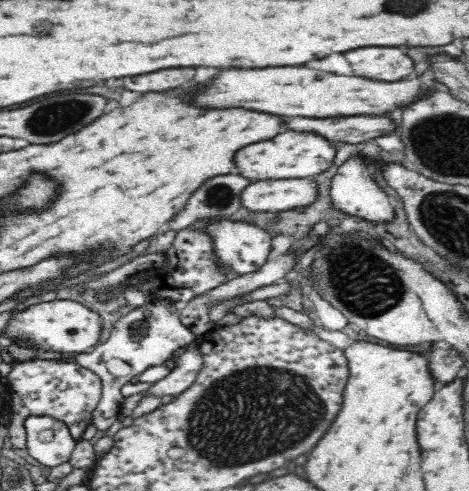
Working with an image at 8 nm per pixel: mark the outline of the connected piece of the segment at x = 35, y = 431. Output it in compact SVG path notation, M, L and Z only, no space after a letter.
M32 416L26 420L28 430L28 452L34 460L44 466L58 466L70 462L72 450L78 442L70 436L66 424L48 418L48 416Z

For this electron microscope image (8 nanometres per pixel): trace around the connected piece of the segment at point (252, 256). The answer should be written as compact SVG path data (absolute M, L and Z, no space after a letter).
M226 218L226 220L208 220L206 230L214 236L216 240L216 256L222 264L232 268L234 276L246 276L256 270L260 270L272 252L272 236L262 230L260 226L246 224L242 218Z

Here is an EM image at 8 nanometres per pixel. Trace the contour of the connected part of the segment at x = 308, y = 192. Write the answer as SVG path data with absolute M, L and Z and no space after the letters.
M284 178L284 180L260 180L248 186L242 192L242 206L244 214L248 212L282 212L282 210L302 210L302 206L308 206L316 200L318 188L312 178Z

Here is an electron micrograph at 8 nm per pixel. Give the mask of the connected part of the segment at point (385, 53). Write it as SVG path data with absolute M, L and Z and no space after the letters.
M360 48L344 54L354 70L354 76L378 82L400 82L406 74L414 72L414 62L402 54L400 48Z

